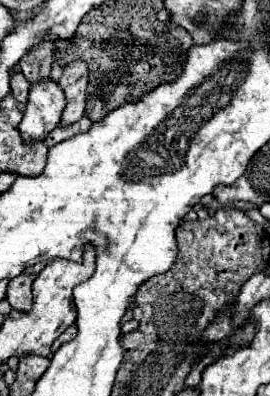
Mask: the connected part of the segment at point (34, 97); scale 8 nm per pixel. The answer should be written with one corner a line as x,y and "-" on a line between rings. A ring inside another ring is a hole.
42,80
30,86
30,96
26,104
24,118
20,122
20,132
24,140
44,140
50,130
56,128
60,116
64,112
64,92
60,92
60,84
50,80

